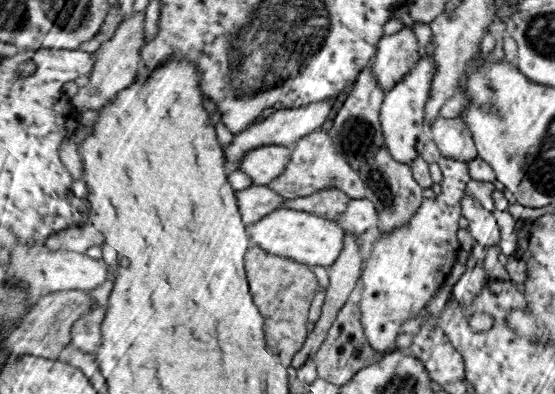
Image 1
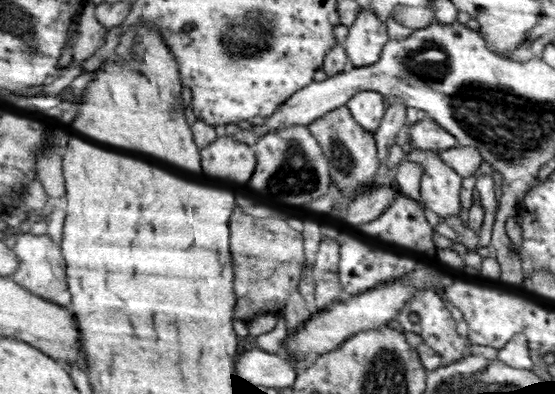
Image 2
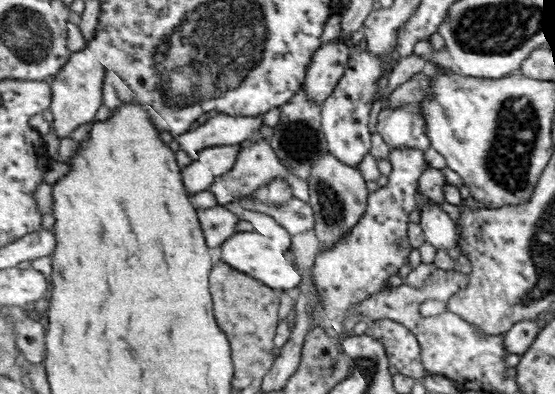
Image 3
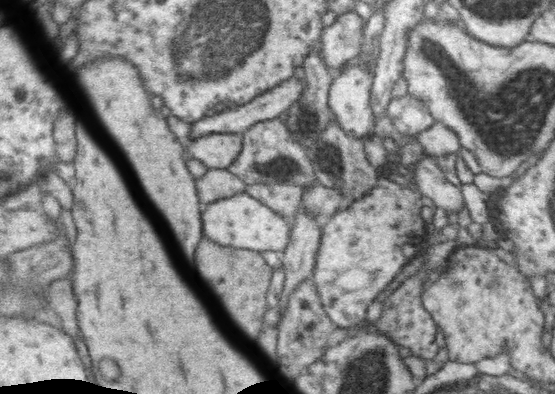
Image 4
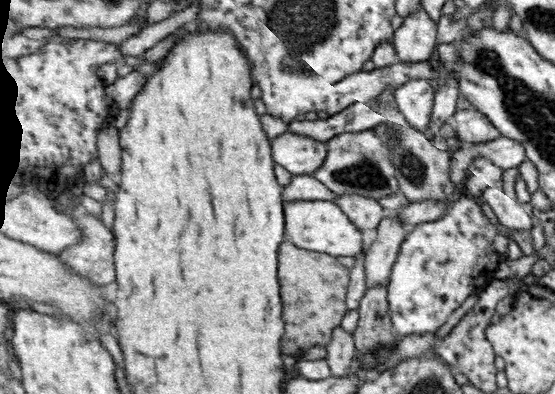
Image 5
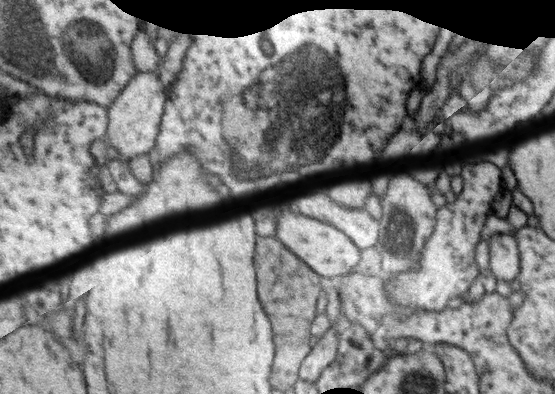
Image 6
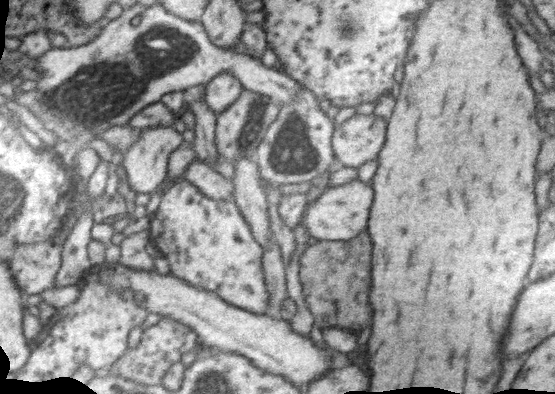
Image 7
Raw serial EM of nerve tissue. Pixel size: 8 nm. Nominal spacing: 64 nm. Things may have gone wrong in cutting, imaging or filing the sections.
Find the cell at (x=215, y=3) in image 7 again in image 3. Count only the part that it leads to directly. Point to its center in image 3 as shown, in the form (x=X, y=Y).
(x=331, y=63)

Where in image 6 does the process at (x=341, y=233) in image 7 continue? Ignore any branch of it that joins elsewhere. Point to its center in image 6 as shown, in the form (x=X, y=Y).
(x=329, y=253)

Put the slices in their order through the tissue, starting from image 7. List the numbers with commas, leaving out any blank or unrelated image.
7, 2, 5, 4, 1, 3, 6

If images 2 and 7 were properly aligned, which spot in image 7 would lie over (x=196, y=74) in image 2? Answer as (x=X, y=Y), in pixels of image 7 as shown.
(x=393, y=60)

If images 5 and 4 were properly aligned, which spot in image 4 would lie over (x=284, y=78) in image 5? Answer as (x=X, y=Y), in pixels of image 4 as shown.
(x=189, y=77)

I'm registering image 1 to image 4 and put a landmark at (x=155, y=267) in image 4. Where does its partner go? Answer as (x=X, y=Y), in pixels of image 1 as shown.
(x=190, y=321)

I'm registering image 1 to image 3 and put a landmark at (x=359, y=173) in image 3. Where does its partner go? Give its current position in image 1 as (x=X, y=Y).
(x=412, y=177)

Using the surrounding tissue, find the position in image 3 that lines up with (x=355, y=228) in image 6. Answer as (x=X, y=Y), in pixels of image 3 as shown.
(x=285, y=214)

